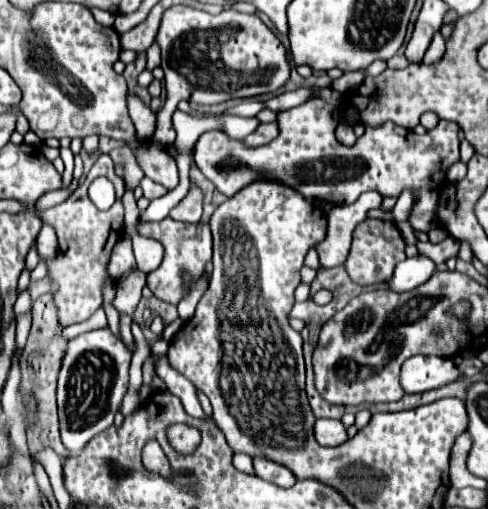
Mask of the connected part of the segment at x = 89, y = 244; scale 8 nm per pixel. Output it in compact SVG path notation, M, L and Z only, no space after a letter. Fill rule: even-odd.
M100 155L94 167L90 169L90 173L86 175L84 183L64 203L44 213L38 213L44 223L50 223L56 229L58 235L58 255L52 261L46 259L46 263L48 263L48 275L56 285L54 299L58 305L58 317L62 327L86 321L102 305L102 285L108 279L110 251L120 239L124 227L124 205L122 205L124 191L126 191L124 181L114 173L114 163L110 155ZM102 175L116 185L116 203L108 211L98 211L88 197L90 183Z

